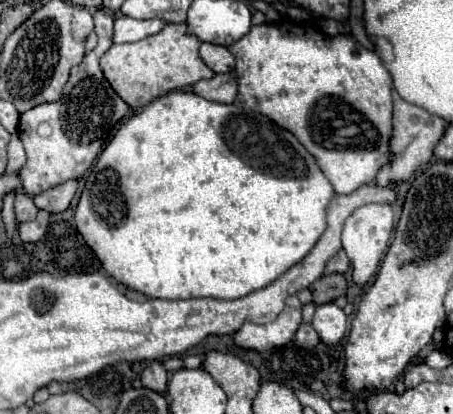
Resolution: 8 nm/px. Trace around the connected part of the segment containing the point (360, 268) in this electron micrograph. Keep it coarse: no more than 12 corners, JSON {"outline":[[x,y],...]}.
{"outline":[[364,204],[344,222],[342,246],[360,288],[390,245],[388,204]]}

